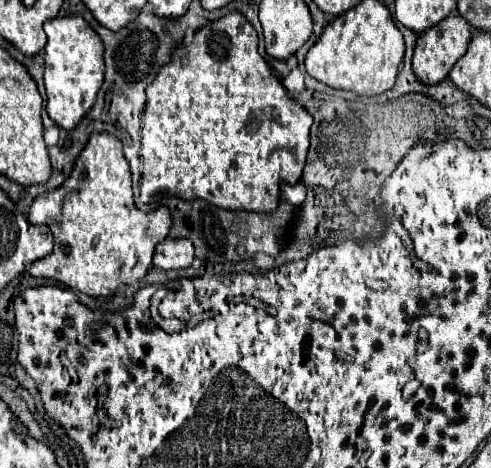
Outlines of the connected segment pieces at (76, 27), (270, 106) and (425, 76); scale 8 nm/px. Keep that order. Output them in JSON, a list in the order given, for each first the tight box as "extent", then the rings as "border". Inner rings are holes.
[{"extent":[43,15,103,129],"border":[[[65,15],[65,17],[53,17],[45,23],[47,33],[47,45],[43,49],[45,53],[45,89],[47,89],[47,113],[49,117],[63,129],[73,129],[85,113],[93,107],[97,99],[97,91],[103,85],[103,45],[97,33],[89,27],[89,23],[81,15]]]},{"extent":[139,11,313,213],"border":[[[231,11],[229,15],[211,21],[209,25],[201,27],[193,41],[189,45],[181,43],[177,45],[177,49],[173,49],[173,57],[167,65],[163,65],[157,73],[157,77],[153,79],[153,83],[147,85],[145,89],[147,95],[147,103],[145,103],[145,111],[143,111],[143,125],[141,125],[141,161],[143,161],[143,177],[141,177],[141,195],[139,199],[143,203],[149,203],[155,195],[165,193],[165,195],[177,195],[181,199],[205,199],[211,205],[217,205],[221,209],[241,209],[241,211],[261,211],[261,213],[269,213],[277,207],[279,203],[279,185],[281,183],[297,183],[301,179],[303,173],[303,165],[305,165],[305,157],[307,157],[307,149],[309,149],[309,129],[313,125],[313,117],[307,113],[307,109],[303,105],[299,105],[283,87],[283,81],[277,73],[273,73],[269,69],[269,65],[265,63],[265,59],[259,55],[259,47],[257,47],[257,33],[251,27],[251,23],[243,17],[243,13],[239,11]]]},{"extent":[413,13,471,85],"border":[[[451,13],[449,17],[445,17],[431,29],[423,31],[417,37],[415,51],[413,51],[413,71],[415,71],[417,79],[427,85],[443,81],[449,75],[451,67],[457,63],[457,59],[467,51],[469,37],[471,37],[471,25],[459,13]]]}]

